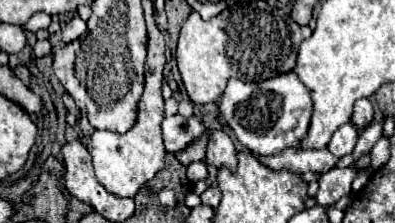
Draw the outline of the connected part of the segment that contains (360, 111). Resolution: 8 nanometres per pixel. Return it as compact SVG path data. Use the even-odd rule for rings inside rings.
M366 98L358 100L358 102L354 104L354 114L352 114L350 122L352 122L356 128L366 128L366 126L372 122L372 118L374 118L372 104L370 104Z

